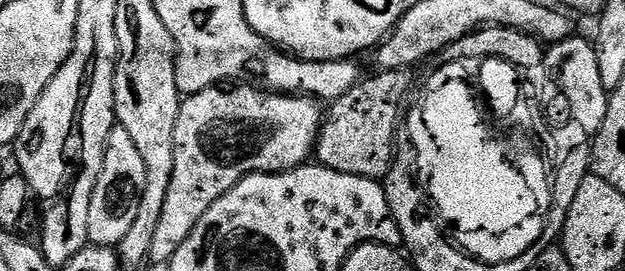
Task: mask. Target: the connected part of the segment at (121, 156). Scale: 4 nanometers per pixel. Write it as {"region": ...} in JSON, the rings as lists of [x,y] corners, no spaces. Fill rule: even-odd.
{"region":[[[117,125],[109,133],[101,173],[89,201],[88,244],[118,248],[137,217],[137,205],[141,205],[141,193],[144,189],[145,161],[141,161],[141,153],[137,150],[137,145],[133,145],[133,137],[129,137],[129,133],[125,133],[125,129]]]}

